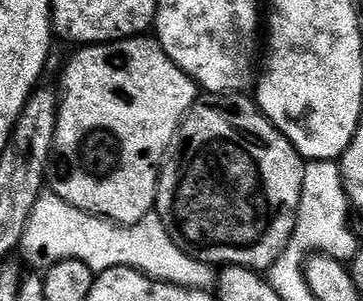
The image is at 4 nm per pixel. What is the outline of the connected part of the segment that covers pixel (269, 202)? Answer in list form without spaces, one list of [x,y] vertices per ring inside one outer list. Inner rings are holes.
[[[234,95],[231,97],[214,97],[202,100],[189,110],[188,117],[181,122],[179,130],[179,145],[181,141],[181,154],[174,159],[173,165],[166,164],[161,170],[161,179],[157,183],[157,204],[155,212],[163,219],[163,227],[171,235],[173,242],[187,255],[191,255],[196,261],[202,261],[210,267],[224,267],[226,265],[238,265],[258,271],[268,271],[273,264],[285,252],[289,246],[290,239],[297,229],[297,212],[301,206],[303,195],[303,183],[305,182],[306,158],[301,156],[288,139],[265,118],[260,105],[249,95]]]

